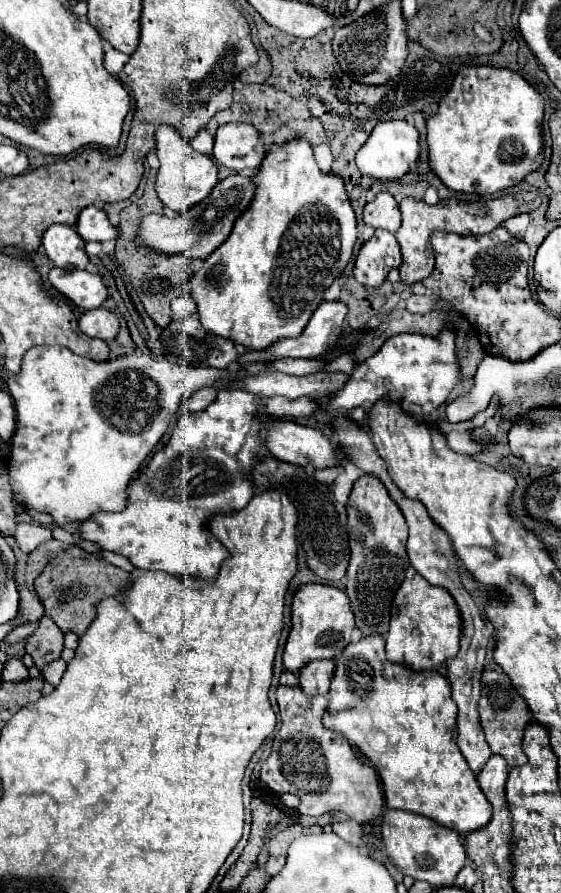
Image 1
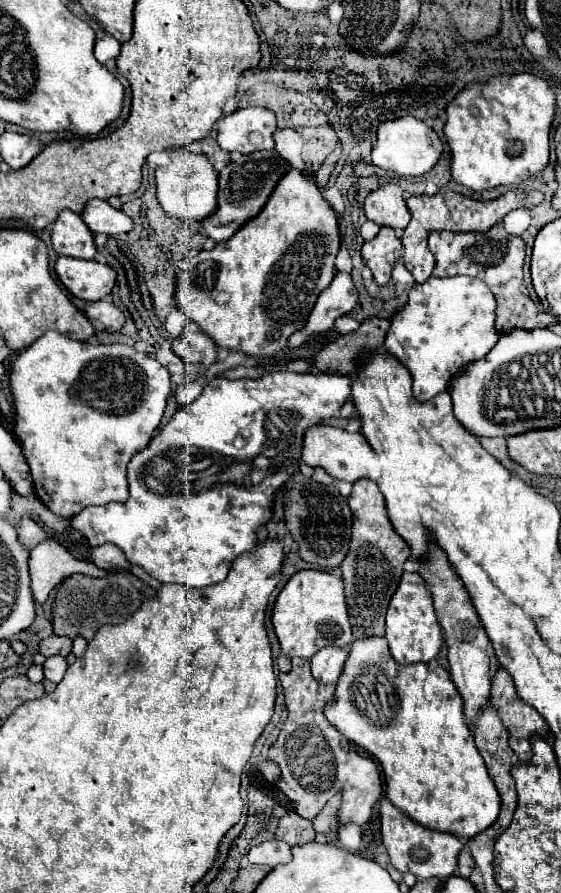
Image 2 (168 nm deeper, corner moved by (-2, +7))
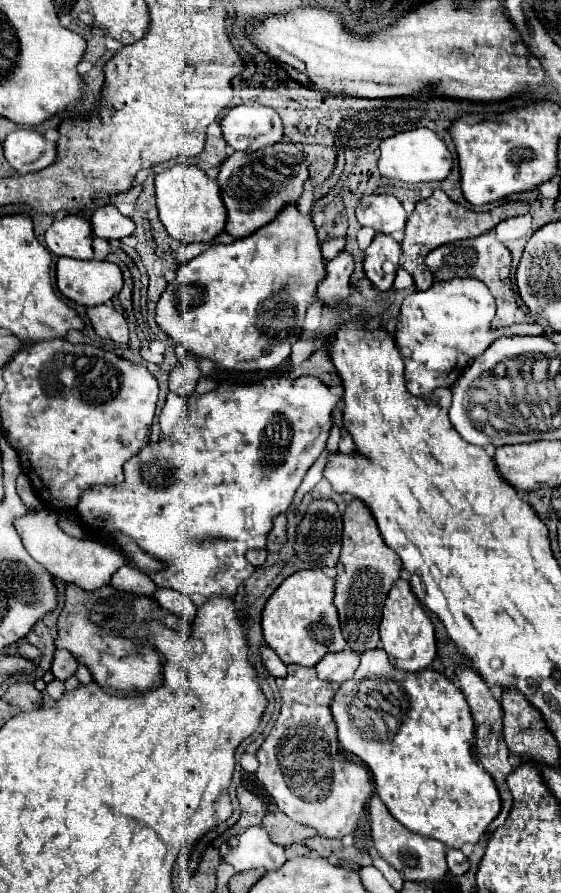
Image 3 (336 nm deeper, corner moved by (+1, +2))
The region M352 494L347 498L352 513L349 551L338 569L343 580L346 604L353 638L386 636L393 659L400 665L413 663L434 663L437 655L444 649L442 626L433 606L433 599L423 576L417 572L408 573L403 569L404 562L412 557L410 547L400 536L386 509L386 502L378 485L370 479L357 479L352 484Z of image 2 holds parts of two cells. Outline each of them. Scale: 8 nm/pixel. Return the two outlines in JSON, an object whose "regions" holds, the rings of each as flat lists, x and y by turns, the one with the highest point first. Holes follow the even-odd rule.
{"regions":[[[366,478,357,479,352,484,351,492,352,494,347,498,352,513,349,551,338,569,343,580,351,631,355,639,385,636,386,612,405,571,402,566,412,554,408,543,396,532,388,518,385,499,375,481]],[[403,572,386,612,385,636,393,659,404,666,434,663,444,649,443,630,434,610,432,595,423,576,417,572]]]}

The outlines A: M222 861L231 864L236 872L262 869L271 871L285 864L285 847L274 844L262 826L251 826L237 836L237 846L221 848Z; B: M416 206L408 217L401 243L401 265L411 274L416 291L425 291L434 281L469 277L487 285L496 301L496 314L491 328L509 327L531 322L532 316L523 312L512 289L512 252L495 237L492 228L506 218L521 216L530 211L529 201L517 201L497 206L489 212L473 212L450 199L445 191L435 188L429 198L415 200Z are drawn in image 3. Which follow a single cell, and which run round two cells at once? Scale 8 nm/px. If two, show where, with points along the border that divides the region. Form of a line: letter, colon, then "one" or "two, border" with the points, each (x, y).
A: one
B: two, border (491, 231), (448, 241), (435, 247), (424, 258), (424, 263), (434, 280)

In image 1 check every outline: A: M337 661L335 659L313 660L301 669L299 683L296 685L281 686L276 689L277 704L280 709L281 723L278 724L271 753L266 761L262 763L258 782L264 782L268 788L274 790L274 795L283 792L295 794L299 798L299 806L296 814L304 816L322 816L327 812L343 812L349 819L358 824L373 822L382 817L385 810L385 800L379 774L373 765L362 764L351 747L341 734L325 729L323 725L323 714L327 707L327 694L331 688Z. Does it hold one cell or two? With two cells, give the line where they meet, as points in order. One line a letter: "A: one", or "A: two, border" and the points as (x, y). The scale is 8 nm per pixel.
A: two, border (299, 683), (298, 685), (306, 694), (326, 695)

